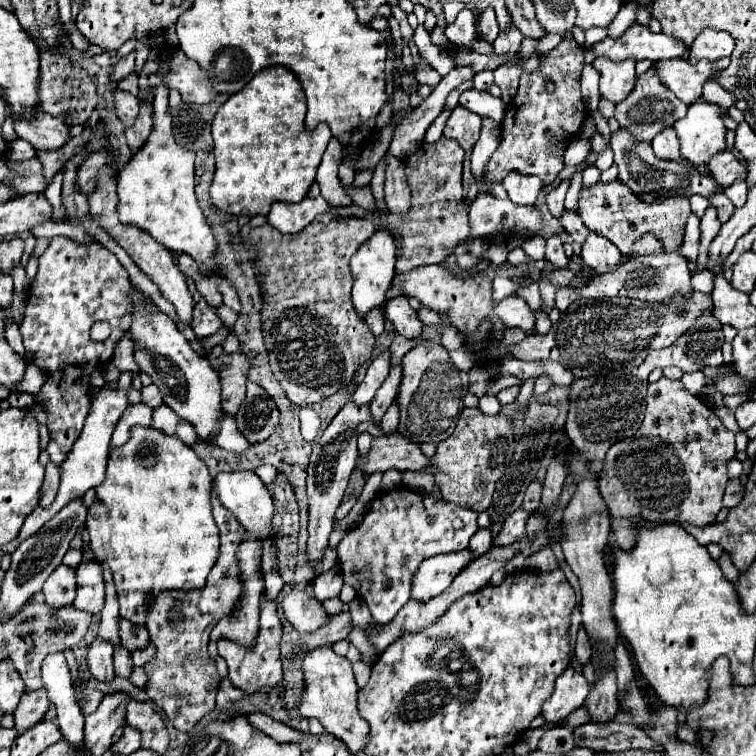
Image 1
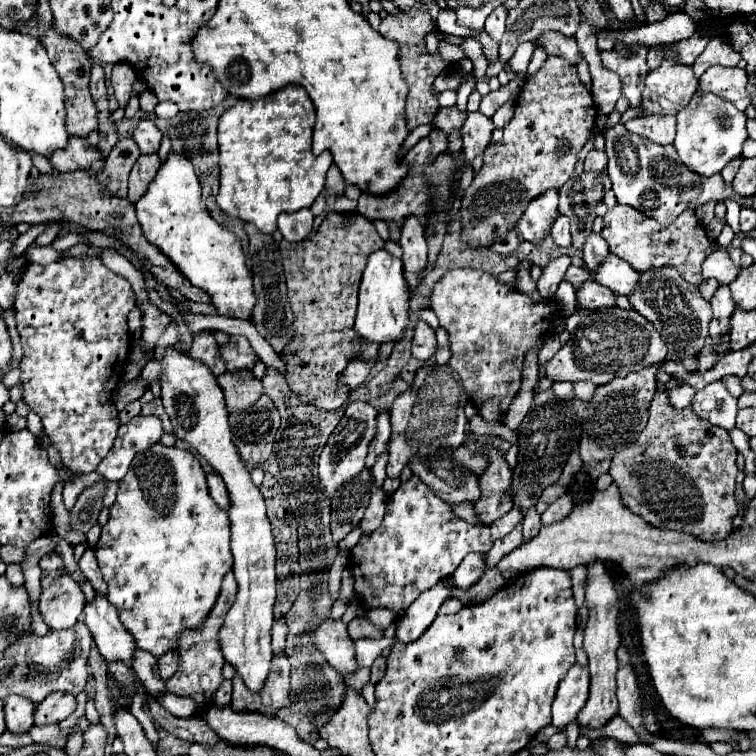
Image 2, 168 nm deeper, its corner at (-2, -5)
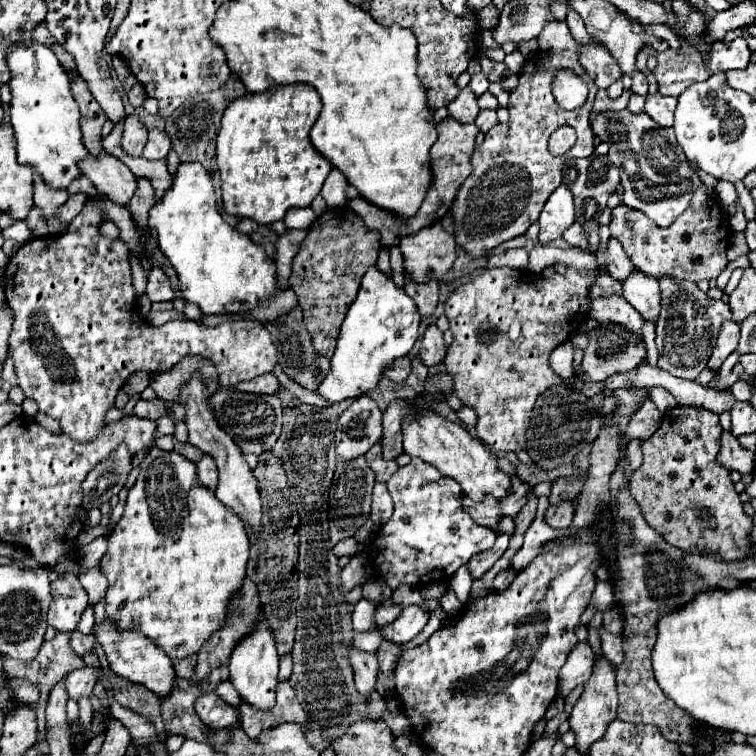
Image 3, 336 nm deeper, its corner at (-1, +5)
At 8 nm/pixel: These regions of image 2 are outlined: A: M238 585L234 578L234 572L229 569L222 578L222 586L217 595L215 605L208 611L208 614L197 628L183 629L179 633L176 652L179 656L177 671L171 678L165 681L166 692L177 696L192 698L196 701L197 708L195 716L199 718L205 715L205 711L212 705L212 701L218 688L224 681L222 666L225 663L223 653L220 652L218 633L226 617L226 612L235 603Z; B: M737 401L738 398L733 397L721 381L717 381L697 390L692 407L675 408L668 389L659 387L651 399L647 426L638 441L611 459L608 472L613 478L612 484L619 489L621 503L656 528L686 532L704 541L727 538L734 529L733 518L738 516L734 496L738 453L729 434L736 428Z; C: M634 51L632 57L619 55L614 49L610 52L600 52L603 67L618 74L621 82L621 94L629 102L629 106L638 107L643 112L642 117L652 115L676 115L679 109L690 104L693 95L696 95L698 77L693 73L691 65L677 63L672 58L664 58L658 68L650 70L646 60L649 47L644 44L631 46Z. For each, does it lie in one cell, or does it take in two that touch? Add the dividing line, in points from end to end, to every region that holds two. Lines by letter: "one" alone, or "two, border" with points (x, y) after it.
A: one
B: two, border (692, 407), (702, 418), (728, 431)
C: two, border (649, 69), (643, 80), (643, 89), (638, 107)

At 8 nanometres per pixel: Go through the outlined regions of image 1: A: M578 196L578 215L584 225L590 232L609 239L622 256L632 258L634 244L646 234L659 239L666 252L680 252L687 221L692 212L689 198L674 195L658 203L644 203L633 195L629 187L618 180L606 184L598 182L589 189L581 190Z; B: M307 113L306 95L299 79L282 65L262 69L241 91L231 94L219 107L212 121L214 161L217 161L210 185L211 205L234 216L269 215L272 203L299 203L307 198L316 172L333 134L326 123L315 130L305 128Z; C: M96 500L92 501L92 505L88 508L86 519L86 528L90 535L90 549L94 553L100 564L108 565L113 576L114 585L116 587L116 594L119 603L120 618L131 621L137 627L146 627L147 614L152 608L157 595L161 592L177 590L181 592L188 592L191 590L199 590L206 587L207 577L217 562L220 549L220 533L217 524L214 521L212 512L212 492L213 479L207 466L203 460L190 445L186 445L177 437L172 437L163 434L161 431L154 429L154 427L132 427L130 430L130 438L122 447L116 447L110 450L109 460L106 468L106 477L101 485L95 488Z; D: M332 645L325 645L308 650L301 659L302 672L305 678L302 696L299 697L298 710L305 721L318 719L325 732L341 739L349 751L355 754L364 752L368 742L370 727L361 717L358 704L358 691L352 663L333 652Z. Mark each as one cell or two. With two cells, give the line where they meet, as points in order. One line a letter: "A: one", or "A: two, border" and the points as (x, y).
A: one
B: one
C: one
D: one

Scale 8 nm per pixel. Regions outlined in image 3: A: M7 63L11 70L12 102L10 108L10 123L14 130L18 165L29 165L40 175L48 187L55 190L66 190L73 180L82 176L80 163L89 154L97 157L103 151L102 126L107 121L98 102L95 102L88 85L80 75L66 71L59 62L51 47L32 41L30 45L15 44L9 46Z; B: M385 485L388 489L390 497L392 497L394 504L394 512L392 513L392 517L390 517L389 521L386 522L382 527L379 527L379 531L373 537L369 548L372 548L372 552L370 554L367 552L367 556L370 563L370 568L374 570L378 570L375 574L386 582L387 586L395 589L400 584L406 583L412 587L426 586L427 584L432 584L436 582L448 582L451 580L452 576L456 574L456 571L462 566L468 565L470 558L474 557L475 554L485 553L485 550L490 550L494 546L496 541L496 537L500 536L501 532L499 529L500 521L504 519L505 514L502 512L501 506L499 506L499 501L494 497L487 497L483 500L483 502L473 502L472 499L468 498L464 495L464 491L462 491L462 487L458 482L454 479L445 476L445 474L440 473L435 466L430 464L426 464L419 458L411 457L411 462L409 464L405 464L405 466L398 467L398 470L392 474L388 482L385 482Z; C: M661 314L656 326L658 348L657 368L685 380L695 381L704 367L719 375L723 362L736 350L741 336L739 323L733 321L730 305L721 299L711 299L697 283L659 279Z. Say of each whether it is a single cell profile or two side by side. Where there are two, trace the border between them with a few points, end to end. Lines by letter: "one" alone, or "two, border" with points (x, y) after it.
A: two, border (69, 73), (69, 88), (80, 112), (79, 124), (82, 142), (89, 153)
B: two, border (463, 494), (460, 498), (463, 509), (477, 523), (489, 528), (496, 536)
C: two, border (732, 321), (726, 320), (721, 325), (716, 343), (707, 359), (707, 365)

